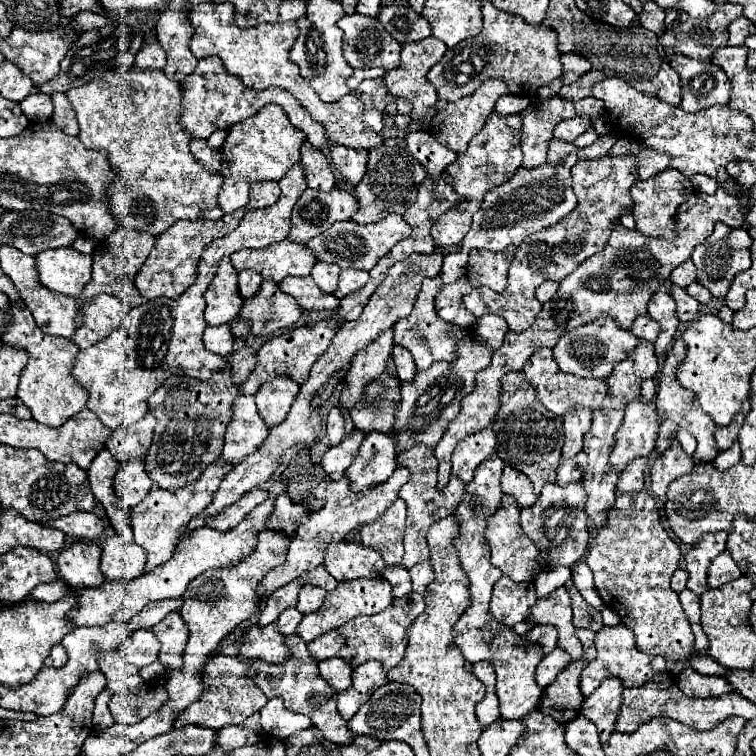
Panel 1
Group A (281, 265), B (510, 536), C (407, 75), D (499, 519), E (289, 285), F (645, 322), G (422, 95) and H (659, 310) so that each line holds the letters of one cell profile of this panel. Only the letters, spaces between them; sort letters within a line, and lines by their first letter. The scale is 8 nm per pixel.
A
B D
C G
E
F
H

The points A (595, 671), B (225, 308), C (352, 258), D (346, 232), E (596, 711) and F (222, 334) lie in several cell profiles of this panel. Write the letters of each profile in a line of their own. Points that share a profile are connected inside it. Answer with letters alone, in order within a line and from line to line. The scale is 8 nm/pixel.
A
B
C D
E
F

